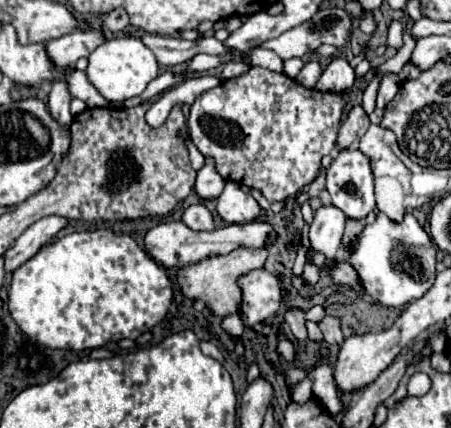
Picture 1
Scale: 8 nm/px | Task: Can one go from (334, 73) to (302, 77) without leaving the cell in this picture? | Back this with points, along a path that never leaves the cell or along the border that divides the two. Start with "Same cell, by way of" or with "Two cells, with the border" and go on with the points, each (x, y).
Two cells, with the border (315, 88), (317, 82), (319, 81), (319, 78), (321, 77), (321, 74), (323, 73), (324, 66)

